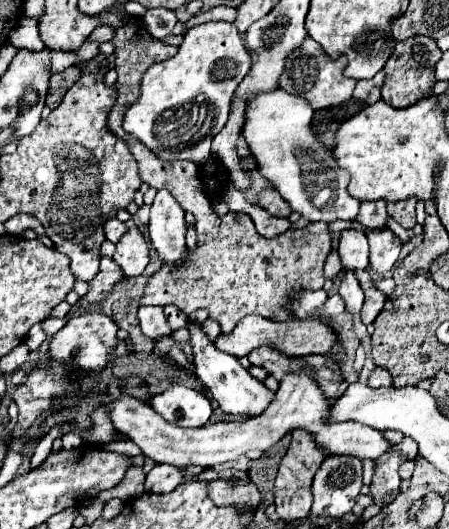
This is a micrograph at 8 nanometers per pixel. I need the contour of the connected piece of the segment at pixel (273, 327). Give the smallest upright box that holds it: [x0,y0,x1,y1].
[214,315,338,357]

